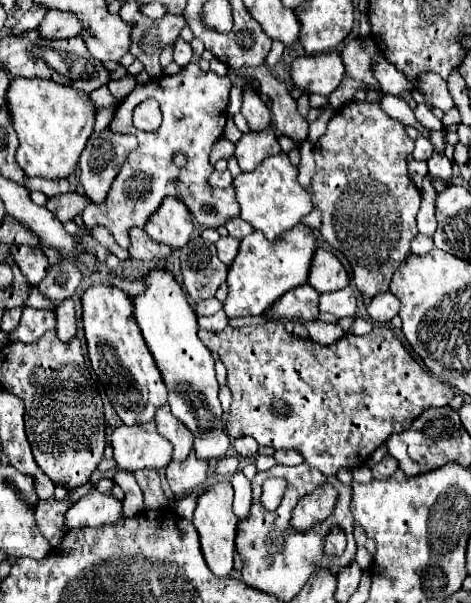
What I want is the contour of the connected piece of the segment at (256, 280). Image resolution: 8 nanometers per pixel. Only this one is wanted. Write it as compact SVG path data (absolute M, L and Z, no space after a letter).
M304 224L294 226L274 242L268 242L258 230L248 238L242 238L238 254L228 266L228 298L224 302L224 312L228 318L260 316L276 298L284 296L288 290L304 284L308 280L308 268L316 250L316 238L312 230Z

